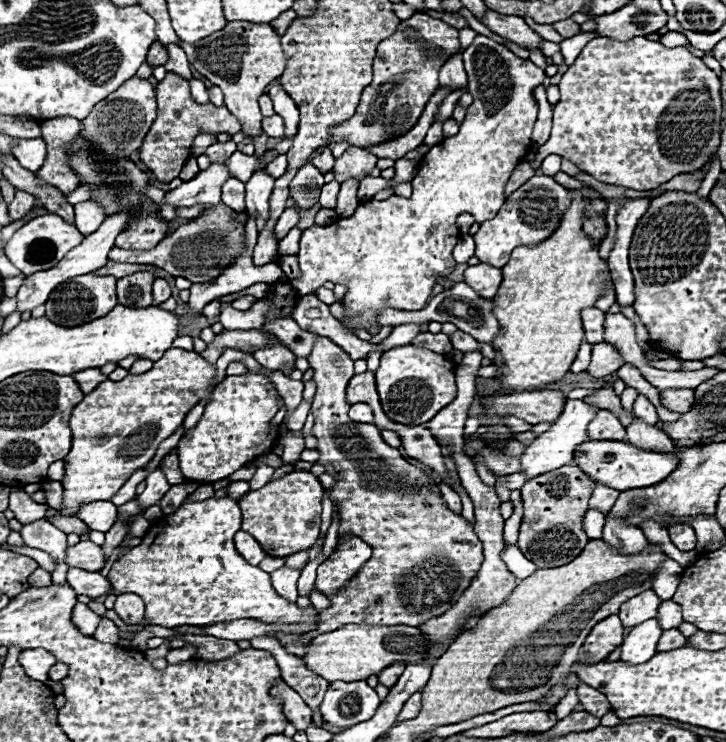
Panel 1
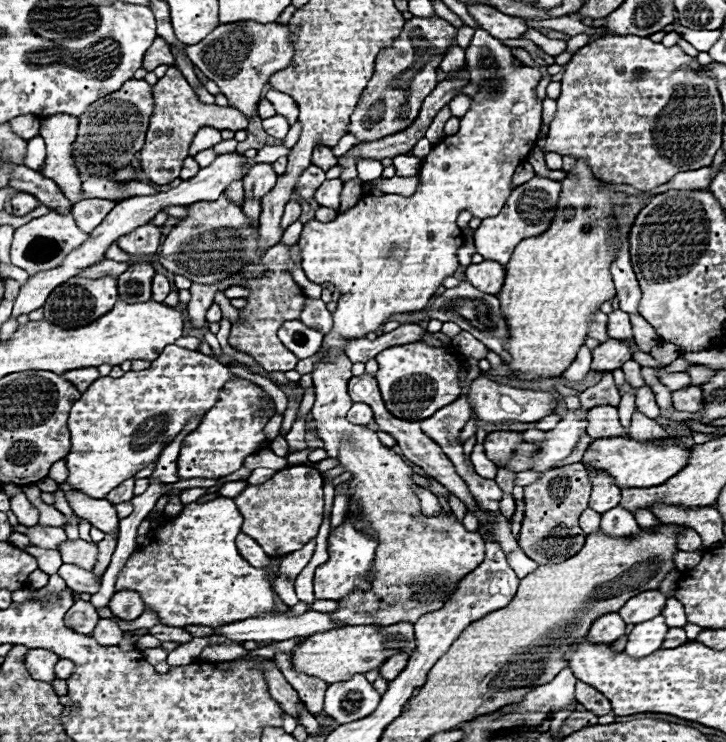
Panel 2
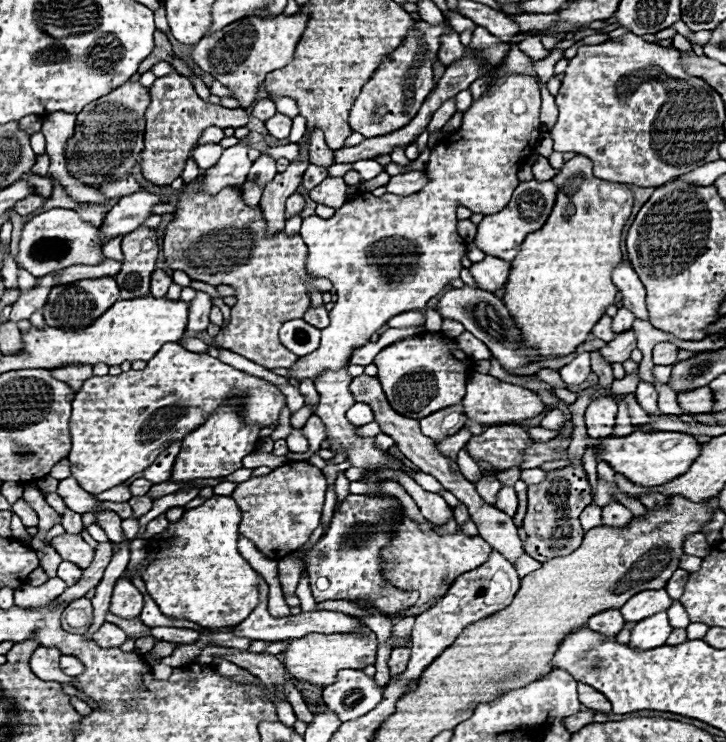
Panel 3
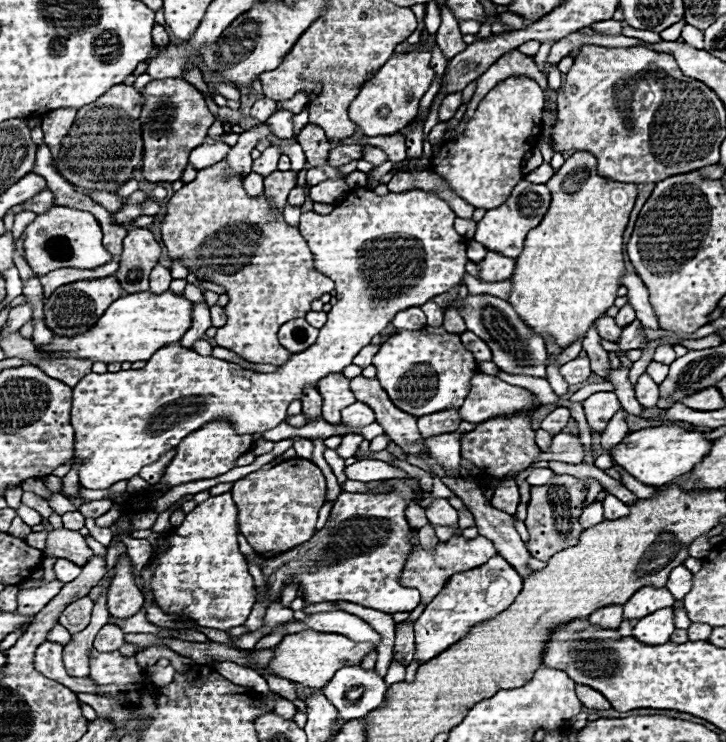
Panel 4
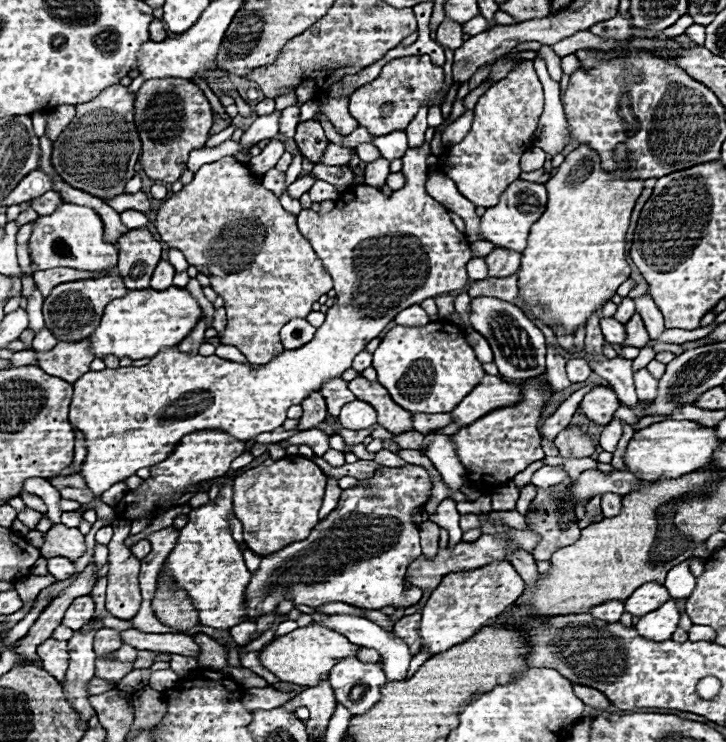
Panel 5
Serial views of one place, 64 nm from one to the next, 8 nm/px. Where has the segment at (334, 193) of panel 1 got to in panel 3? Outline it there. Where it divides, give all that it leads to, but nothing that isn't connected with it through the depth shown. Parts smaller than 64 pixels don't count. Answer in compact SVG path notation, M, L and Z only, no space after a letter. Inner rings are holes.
M326 178L320 186L316 186L310 192L310 198L316 204L338 208L338 206L342 206L346 202L346 190L348 190L348 186L344 184L342 178Z

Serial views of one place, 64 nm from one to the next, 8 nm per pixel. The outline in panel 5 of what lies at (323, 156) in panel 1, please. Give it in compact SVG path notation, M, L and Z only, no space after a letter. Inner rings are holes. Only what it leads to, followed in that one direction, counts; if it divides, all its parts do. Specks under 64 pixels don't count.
M314 120L298 124L294 140L296 140L300 152L304 154L304 158L308 158L312 164L318 164L318 158L322 158L326 146L328 146L328 138L324 136L320 122L314 122Z

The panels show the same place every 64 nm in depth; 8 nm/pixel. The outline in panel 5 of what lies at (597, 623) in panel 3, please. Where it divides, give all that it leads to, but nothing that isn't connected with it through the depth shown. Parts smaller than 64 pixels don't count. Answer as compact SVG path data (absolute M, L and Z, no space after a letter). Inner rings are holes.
M604 602L602 606L594 606L594 610L590 610L590 614L594 614L594 618L604 620L604 622L618 622L620 616L624 612L624 604L622 602Z

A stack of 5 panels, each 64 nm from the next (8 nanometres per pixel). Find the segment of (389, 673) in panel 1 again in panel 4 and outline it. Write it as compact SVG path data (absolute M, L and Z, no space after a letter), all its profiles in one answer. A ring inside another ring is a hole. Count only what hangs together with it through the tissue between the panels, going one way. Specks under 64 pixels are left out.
M398 624L396 626L396 644L394 658L408 666L414 658L414 624Z

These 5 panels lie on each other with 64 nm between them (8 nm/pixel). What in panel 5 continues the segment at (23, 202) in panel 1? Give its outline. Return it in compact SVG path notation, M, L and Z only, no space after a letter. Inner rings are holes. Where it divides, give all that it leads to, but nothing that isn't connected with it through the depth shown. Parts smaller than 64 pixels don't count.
M48 190L46 194L34 198L34 200L30 202L30 208L34 208L38 214L52 214L52 210L56 210L60 204L62 204L60 194Z

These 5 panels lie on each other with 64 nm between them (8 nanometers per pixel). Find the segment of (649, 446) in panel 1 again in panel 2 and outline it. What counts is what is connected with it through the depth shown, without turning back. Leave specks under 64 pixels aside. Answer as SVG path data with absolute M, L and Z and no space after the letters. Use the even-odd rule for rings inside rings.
M634 412L628 428L628 436L638 438L638 442L654 442L654 438L668 438L668 432L654 420L646 418L644 414Z

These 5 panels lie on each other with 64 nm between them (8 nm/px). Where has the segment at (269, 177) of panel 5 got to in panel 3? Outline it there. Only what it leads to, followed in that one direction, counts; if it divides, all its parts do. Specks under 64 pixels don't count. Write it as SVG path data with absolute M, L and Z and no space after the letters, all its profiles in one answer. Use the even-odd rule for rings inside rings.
M306 138L298 142L300 146L300 160L292 162L286 172L276 174L276 178L264 188L260 208L266 220L266 234L278 234L278 230L284 230L284 202L290 194L296 192L302 174L308 166L308 150L306 150Z

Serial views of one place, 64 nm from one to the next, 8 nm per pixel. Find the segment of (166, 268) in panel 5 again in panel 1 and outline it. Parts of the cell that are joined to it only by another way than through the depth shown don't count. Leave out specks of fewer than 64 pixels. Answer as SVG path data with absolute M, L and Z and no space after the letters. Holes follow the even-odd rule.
M164 278L154 280L154 304L162 304L172 296L172 288Z

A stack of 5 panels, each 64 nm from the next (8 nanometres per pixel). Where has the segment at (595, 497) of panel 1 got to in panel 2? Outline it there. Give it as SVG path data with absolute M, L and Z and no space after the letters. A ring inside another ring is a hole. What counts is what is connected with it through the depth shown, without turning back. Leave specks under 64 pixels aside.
M600 472L594 478L594 488L592 488L592 496L590 496L590 508L604 514L606 510L614 508L620 502L620 488L614 486L612 478L604 472Z

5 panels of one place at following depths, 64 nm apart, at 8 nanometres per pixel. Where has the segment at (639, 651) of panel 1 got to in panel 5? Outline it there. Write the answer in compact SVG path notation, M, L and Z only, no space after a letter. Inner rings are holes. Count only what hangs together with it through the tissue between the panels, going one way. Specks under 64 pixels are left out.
M668 600L658 610L644 614L636 624L636 630L638 634L642 634L642 638L650 638L652 642L664 642L670 640L674 630L678 628L678 618L680 618L680 610L676 602Z

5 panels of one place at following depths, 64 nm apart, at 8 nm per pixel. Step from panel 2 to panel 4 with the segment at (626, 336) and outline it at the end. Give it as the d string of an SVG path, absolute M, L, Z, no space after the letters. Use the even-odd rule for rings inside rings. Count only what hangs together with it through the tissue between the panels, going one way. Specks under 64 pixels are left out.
M622 306L620 308L620 312L616 314L616 322L618 322L618 326L622 326L622 328L626 328L630 322L634 322L634 318L636 318L636 314L634 314L634 310L632 310L632 306Z

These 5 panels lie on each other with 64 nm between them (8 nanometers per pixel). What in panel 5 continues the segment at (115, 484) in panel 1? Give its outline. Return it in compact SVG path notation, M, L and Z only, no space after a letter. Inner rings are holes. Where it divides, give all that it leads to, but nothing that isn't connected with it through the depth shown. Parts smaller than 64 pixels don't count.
M526 60L504 80L490 86L478 100L470 132L462 142L444 148L438 162L440 170L456 182L460 194L474 206L490 208L498 204L498 198L506 192L506 186L520 178L520 156L534 144L534 132L538 128L542 108L542 84L534 72L532 60ZM424 144L416 150L408 150L402 158L404 162L404 174L406 174L406 186L404 190L398 190L398 192L392 192L390 196L384 196L378 188L372 188L372 186L352 186L346 194L342 194L342 198L336 202L336 208L330 212L330 214L318 214L314 210L302 210L300 216L296 218L298 220L298 228L300 232L308 238L308 242L312 244L314 252L318 254L318 258L322 258L322 264L326 268L326 272L332 276L334 280L334 290L338 292L336 294L336 304L326 312L326 320L324 324L316 330L316 336L314 340L310 340L306 346L298 348L298 350L284 350L284 354L280 354L278 358L274 358L272 362L268 362L266 366L262 366L260 370L252 370L244 364L236 364L236 362L230 362L230 360L222 360L218 356L200 356L200 354L182 354L178 348L172 348L172 350L160 350L156 358L152 358L146 366L140 366L140 368L134 368L134 366L128 366L128 368L118 368L118 370L102 370L102 372L86 372L76 384L74 384L74 398L72 398L72 404L70 404L70 422L76 430L80 430L84 434L84 440L86 440L86 460L82 464L82 478L86 480L88 488L100 496L104 490L108 490L112 484L116 482L122 482L130 476L134 476L140 468L144 466L154 466L158 462L162 462L164 458L168 458L172 454L172 448L180 442L180 438L184 438L186 434L192 434L192 432L200 432L200 430L224 430L228 432L230 436L234 438L242 438L242 440L250 440L262 432L270 432L274 428L283 424L283 421L287 418L287 410L292 404L301 404L302 400L306 398L306 394L310 392L316 392L320 390L322 382L328 380L328 378L336 378L340 376L344 370L350 368L350 362L354 360L354 356L358 352L362 352L366 348L366 344L376 338L390 320L394 320L394 316L412 306L412 304L420 304L422 300L426 298L434 298L438 294L444 294L444 292L452 292L452 290L462 290L468 286L468 274L466 274L466 264L468 260L472 258L470 254L469 241L466 238L466 234L458 232L456 226L452 224L450 220L450 214L448 210L436 202L432 196L426 194L424 190L424 182L426 182L426 174L428 174L428 158L430 158L430 146Z

